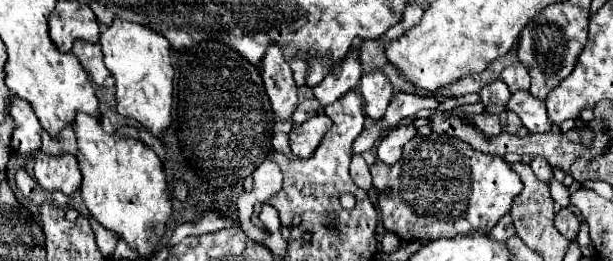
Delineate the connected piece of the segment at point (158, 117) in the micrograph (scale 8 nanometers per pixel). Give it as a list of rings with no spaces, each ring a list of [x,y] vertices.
[[[115,17],[113,23],[101,31],[99,43],[103,47],[105,67],[115,77],[117,111],[125,117],[137,119],[151,133],[161,137],[171,121],[169,113],[173,101],[173,67],[169,41],[145,25],[121,21]]]

